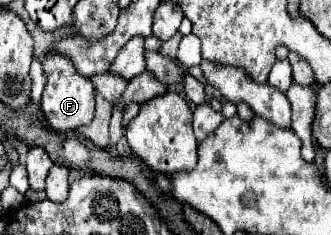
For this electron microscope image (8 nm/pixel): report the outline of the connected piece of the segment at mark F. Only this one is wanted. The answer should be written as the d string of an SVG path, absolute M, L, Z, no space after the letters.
M48 54L42 60L42 68L46 74L46 88L42 94L42 110L46 114L46 120L54 130L78 130L80 126L86 126L94 118L94 84L90 78L82 76L72 60L64 54Z

